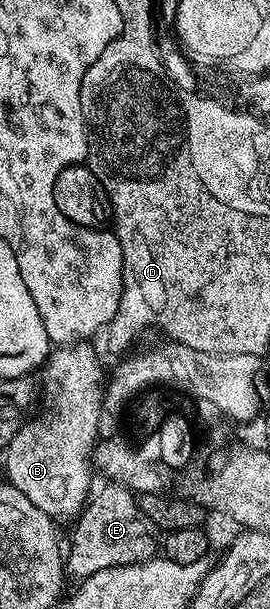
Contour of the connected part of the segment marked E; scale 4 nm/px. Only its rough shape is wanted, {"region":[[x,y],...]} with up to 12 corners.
{"region":[[126,485],[90,496],[67,541],[84,579],[147,561],[159,530]]}

